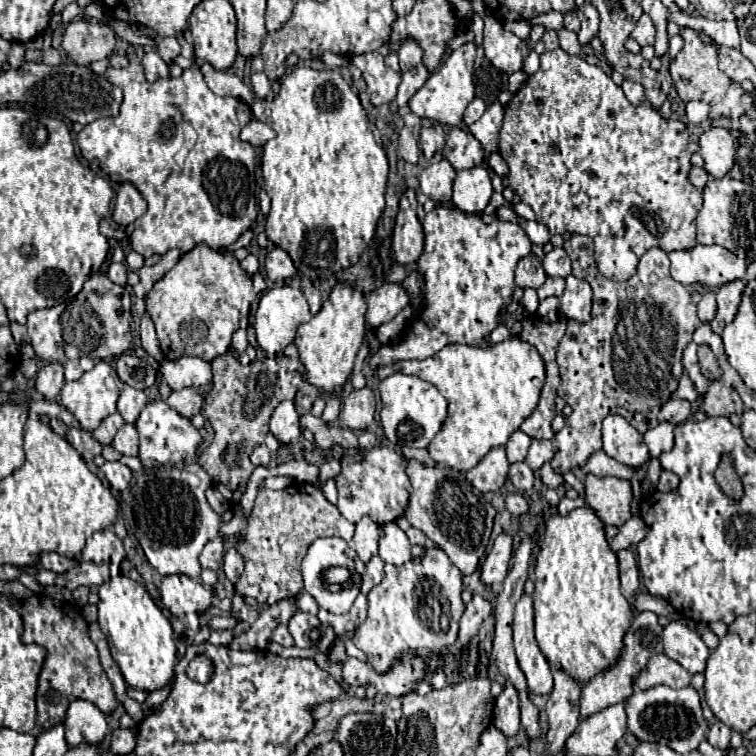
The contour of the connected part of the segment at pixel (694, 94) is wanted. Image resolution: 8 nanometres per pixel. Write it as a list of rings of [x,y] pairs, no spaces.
[[[683,27],[681,29],[681,35],[683,35],[683,49],[675,55],[675,59],[671,61],[669,65],[669,73],[673,77],[673,85],[679,93],[679,99],[681,101],[693,101],[693,99],[699,99],[699,101],[705,101],[711,105],[711,119],[717,119],[721,115],[727,115],[727,117],[739,117],[743,115],[745,111],[749,111],[753,107],[753,99],[741,89],[739,83],[731,83],[729,77],[719,71],[717,67],[717,45],[703,45],[697,37],[697,33],[689,27]]]

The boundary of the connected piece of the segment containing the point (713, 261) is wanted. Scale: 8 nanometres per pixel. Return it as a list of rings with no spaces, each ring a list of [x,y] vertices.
[[[695,245],[683,251],[671,251],[671,275],[675,281],[689,285],[701,283],[711,289],[721,287],[729,281],[741,279],[745,265],[731,251],[721,245]]]

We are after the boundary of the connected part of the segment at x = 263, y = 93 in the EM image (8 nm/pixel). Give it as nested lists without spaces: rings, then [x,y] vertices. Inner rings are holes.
[[[261,72],[251,74],[251,85],[255,95],[264,99],[271,92],[271,82],[265,82],[265,76],[261,80]]]

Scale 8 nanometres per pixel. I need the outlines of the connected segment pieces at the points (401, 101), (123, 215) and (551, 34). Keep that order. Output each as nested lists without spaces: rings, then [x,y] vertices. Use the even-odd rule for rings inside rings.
[[[421,63],[409,71],[405,71],[401,75],[401,85],[399,85],[399,91],[397,91],[397,97],[395,97],[395,103],[399,107],[407,105],[407,101],[425,85],[425,81],[429,79],[429,71],[427,67]]]
[[[123,183],[121,189],[119,189],[119,193],[117,193],[113,219],[119,225],[129,225],[137,217],[141,217],[145,211],[147,211],[147,201],[137,191],[137,187],[133,183]]]
[[[545,31],[545,35],[539,39],[539,43],[535,45],[535,51],[537,53],[543,53],[543,51],[553,51],[559,47],[559,41],[557,41],[557,33],[555,31]]]

